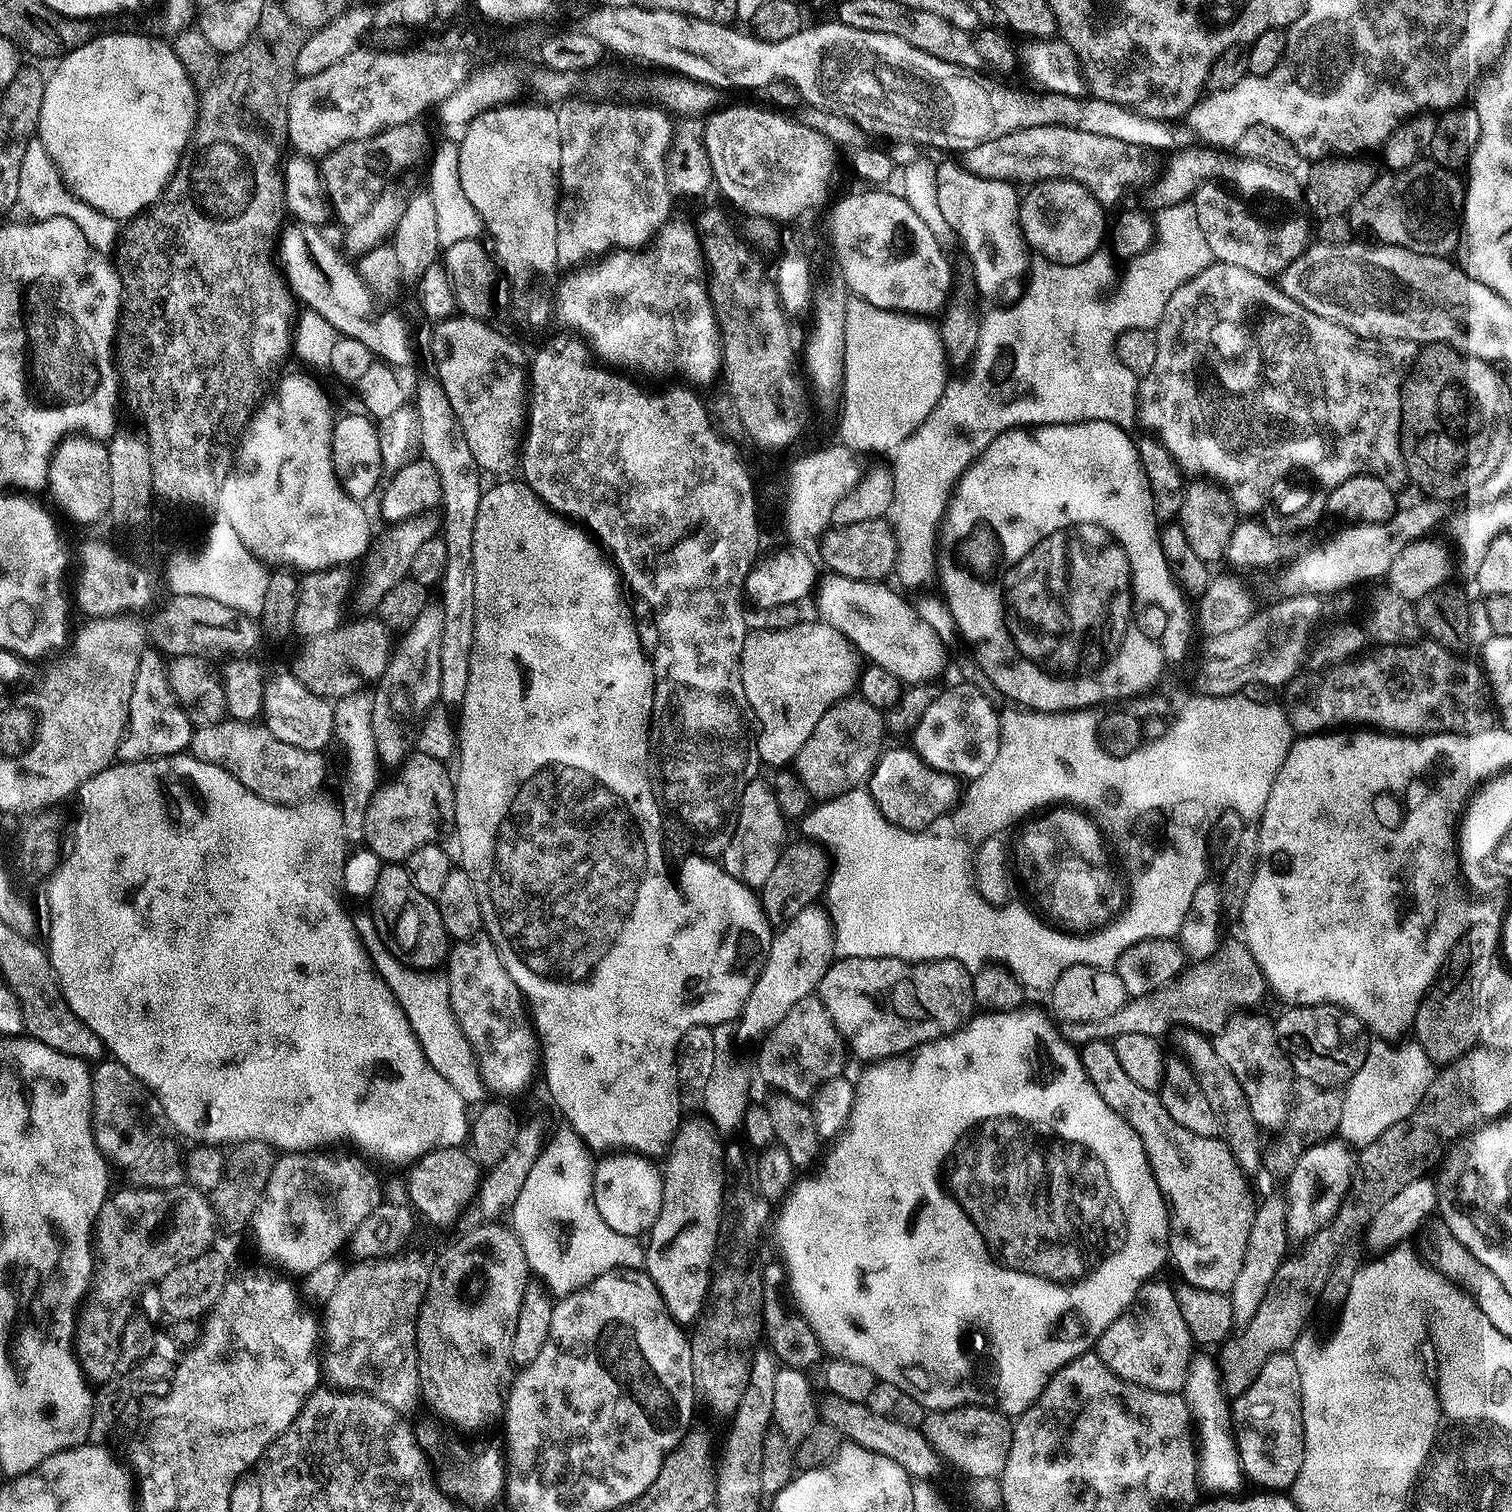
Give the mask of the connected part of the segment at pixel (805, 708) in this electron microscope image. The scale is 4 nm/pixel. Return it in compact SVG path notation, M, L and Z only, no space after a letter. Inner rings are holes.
M823 622L791 624L788 628L774 628L764 632L749 631L744 638L740 655L740 673L742 690L748 699L748 708L756 715L760 723L760 737L754 740L754 751L761 765L780 770L791 765L798 750L810 738L818 718L839 700L849 699L857 691L862 673L862 660L855 648L843 634L834 630L834 626Z

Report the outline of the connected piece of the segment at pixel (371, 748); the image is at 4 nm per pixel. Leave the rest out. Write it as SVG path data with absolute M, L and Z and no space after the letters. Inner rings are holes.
M360 689L354 694L343 696L342 699L335 701L332 711L332 732L333 741L337 745L340 744L346 760L344 782L340 797L338 797L340 813L342 814L343 838L345 843L352 844L352 842L357 842L357 844L360 844L363 843L365 836L366 810L368 809L370 798L373 797L376 789L379 788L380 778L378 778L378 774L382 771L377 752L377 738L374 736L373 698L369 691Z

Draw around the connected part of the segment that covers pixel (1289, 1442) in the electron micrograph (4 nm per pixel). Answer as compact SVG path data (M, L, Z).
M1273 1358L1266 1362L1264 1369L1260 1371L1260 1376L1253 1384L1250 1385L1240 1396L1235 1397L1231 1401L1232 1409L1232 1435L1236 1438L1236 1449L1240 1455L1240 1464L1244 1467L1245 1477L1249 1481L1252 1480L1256 1484L1261 1484L1264 1490L1288 1490L1296 1481L1298 1470L1302 1466L1302 1458L1304 1457L1304 1427L1302 1426L1302 1378L1298 1370L1298 1362L1291 1358Z

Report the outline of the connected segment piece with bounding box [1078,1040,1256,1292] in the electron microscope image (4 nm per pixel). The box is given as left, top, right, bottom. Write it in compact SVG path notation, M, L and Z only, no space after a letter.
M1095 1040L1089 1044L1083 1045L1079 1049L1080 1061L1084 1067L1084 1072L1088 1076L1090 1082L1094 1082L1094 1090L1098 1090L1098 1094L1102 1094L1102 1102L1106 1102L1106 1106L1110 1106L1110 1110L1114 1110L1114 1114L1118 1114L1124 1121L1134 1130L1134 1134L1138 1134L1138 1138L1142 1140L1142 1150L1146 1152L1148 1165L1154 1174L1154 1178L1158 1184L1158 1190L1164 1196L1164 1205L1168 1208L1168 1255L1171 1262L1176 1263L1176 1268L1180 1271L1179 1279L1186 1284L1192 1284L1196 1288L1202 1290L1214 1290L1215 1292L1228 1292L1231 1289L1234 1278L1238 1278L1238 1270L1242 1270L1242 1258L1246 1254L1246 1238L1250 1238L1250 1226L1254 1222L1254 1214L1256 1213L1256 1204L1252 1200L1252 1192L1248 1189L1249 1177L1238 1166L1238 1162L1234 1158L1234 1154L1229 1150L1223 1139L1216 1136L1199 1136L1190 1130L1186 1130L1186 1126L1178 1126L1178 1122L1174 1122L1174 1118L1170 1118L1166 1106L1162 1106L1159 1095L1150 1090L1142 1090L1142 1086L1137 1086L1131 1078L1126 1074L1126 1070L1122 1070L1122 1066L1118 1062L1118 1054L1114 1054L1111 1043L1103 1040Z

